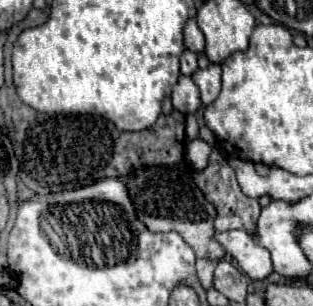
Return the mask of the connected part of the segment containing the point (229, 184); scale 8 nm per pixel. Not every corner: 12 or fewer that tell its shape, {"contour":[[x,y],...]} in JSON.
{"contour":[[219,150],[193,180],[217,210],[217,232],[251,234],[261,206],[239,192]]}

